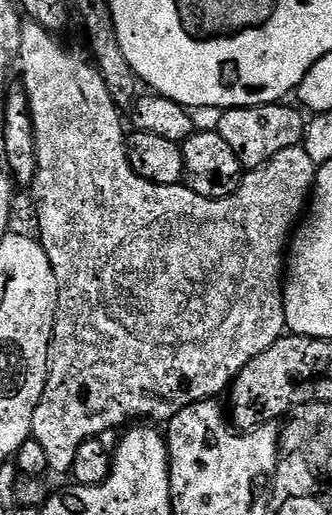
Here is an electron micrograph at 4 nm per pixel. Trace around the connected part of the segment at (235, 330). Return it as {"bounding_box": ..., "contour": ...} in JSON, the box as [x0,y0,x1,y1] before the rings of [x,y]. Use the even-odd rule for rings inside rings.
{"bounding_box":[16,21,316,473],"contour":[[[33,21],[23,22],[20,29],[20,49],[16,56],[16,67],[20,72],[22,70],[22,79],[20,86],[26,91],[28,97],[28,105],[32,113],[32,129],[36,137],[36,161],[38,162],[38,172],[34,175],[32,190],[38,197],[38,231],[42,248],[46,250],[48,261],[52,265],[52,273],[56,277],[56,285],[58,286],[58,308],[56,309],[56,319],[54,320],[54,336],[50,342],[50,368],[48,369],[48,377],[46,378],[46,388],[40,397],[40,405],[36,405],[36,413],[32,417],[31,436],[36,441],[40,441],[41,447],[44,448],[44,453],[48,457],[48,465],[50,471],[64,471],[64,473],[72,472],[72,461],[76,457],[76,449],[80,449],[80,445],[84,445],[84,441],[89,439],[97,439],[105,436],[105,431],[110,431],[113,427],[125,428],[131,421],[146,421],[151,415],[154,419],[162,419],[161,421],[169,421],[172,417],[176,417],[176,413],[180,413],[180,409],[184,409],[188,405],[192,405],[196,401],[204,401],[205,399],[213,399],[221,396],[233,383],[234,378],[244,369],[244,365],[248,365],[248,361],[252,361],[256,357],[260,357],[260,353],[264,353],[269,349],[277,339],[281,339],[286,331],[286,314],[284,313],[284,252],[287,250],[288,244],[300,222],[304,212],[308,207],[308,200],[314,190],[314,177],[316,174],[316,164],[312,161],[312,157],[308,157],[305,146],[299,145],[292,149],[284,149],[284,153],[276,153],[276,157],[269,159],[263,167],[255,167],[247,170],[242,177],[242,183],[236,189],[236,193],[232,193],[226,199],[209,199],[208,197],[200,197],[191,187],[179,185],[176,187],[165,187],[164,185],[156,185],[152,181],[148,181],[144,177],[140,177],[133,169],[126,156],[126,141],[127,136],[122,135],[122,119],[124,123],[124,115],[119,107],[112,101],[112,93],[108,93],[108,89],[104,85],[104,77],[97,66],[85,54],[77,55],[70,47],[65,47],[58,40],[59,36],[55,32],[44,29],[44,25]]]}

